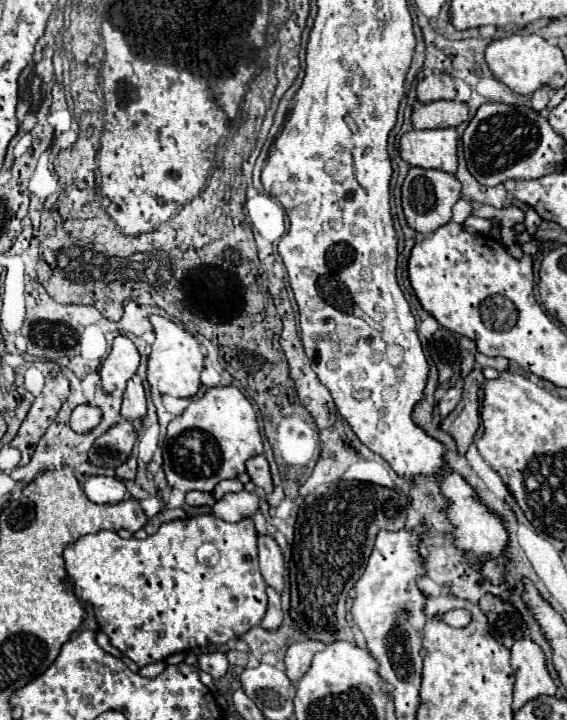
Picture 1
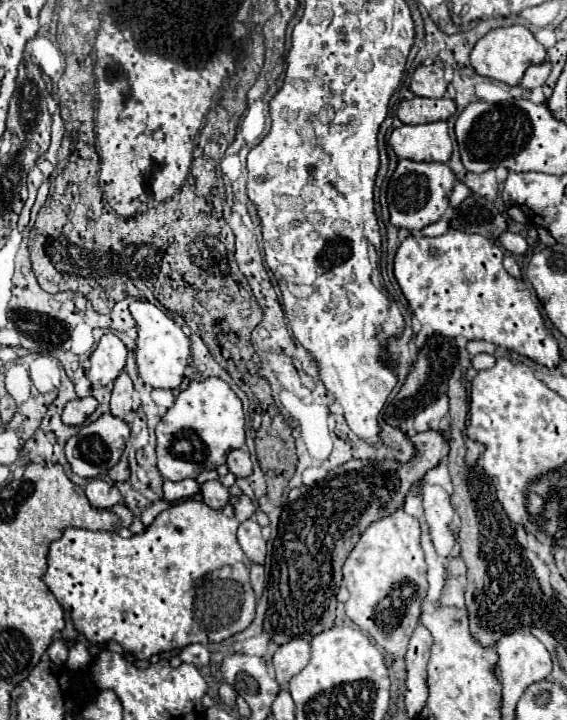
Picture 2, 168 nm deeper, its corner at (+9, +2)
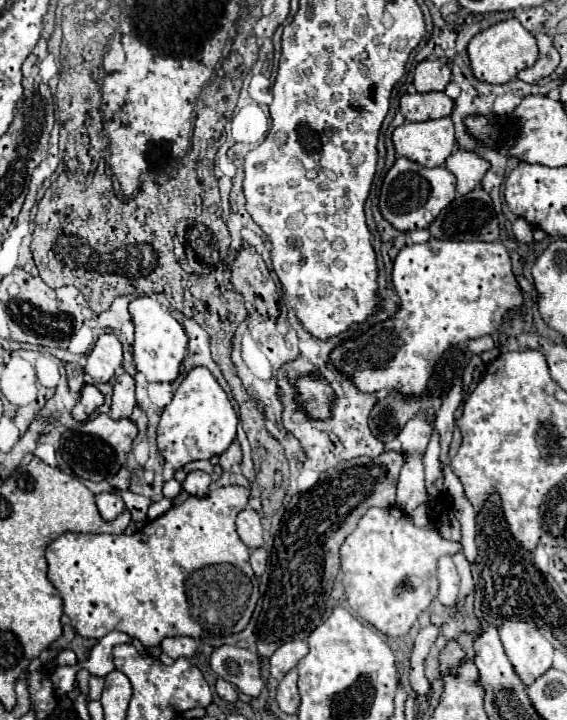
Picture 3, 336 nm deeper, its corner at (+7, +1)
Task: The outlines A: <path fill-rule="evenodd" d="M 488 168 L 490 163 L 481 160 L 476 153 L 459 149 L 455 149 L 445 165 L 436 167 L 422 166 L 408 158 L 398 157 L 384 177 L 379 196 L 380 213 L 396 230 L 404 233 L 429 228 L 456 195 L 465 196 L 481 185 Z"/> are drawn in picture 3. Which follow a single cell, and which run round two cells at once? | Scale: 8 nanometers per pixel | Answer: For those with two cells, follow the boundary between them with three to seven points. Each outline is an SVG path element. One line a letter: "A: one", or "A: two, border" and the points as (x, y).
A: two, border (445, 164), (445, 167), (454, 176), (456, 181), (455, 189), (458, 193)

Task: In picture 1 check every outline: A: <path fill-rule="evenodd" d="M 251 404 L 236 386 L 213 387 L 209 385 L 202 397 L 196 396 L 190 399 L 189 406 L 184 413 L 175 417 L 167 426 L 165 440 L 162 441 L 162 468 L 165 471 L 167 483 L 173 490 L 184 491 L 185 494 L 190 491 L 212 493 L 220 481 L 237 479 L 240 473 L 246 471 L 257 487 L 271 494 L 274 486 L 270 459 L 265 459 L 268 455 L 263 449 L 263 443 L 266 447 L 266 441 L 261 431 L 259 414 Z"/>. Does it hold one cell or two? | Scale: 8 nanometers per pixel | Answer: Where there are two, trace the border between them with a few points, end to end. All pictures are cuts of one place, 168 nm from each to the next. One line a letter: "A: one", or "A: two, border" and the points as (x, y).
A: two, border (265, 453), (253, 456), (245, 464), (246, 470)

